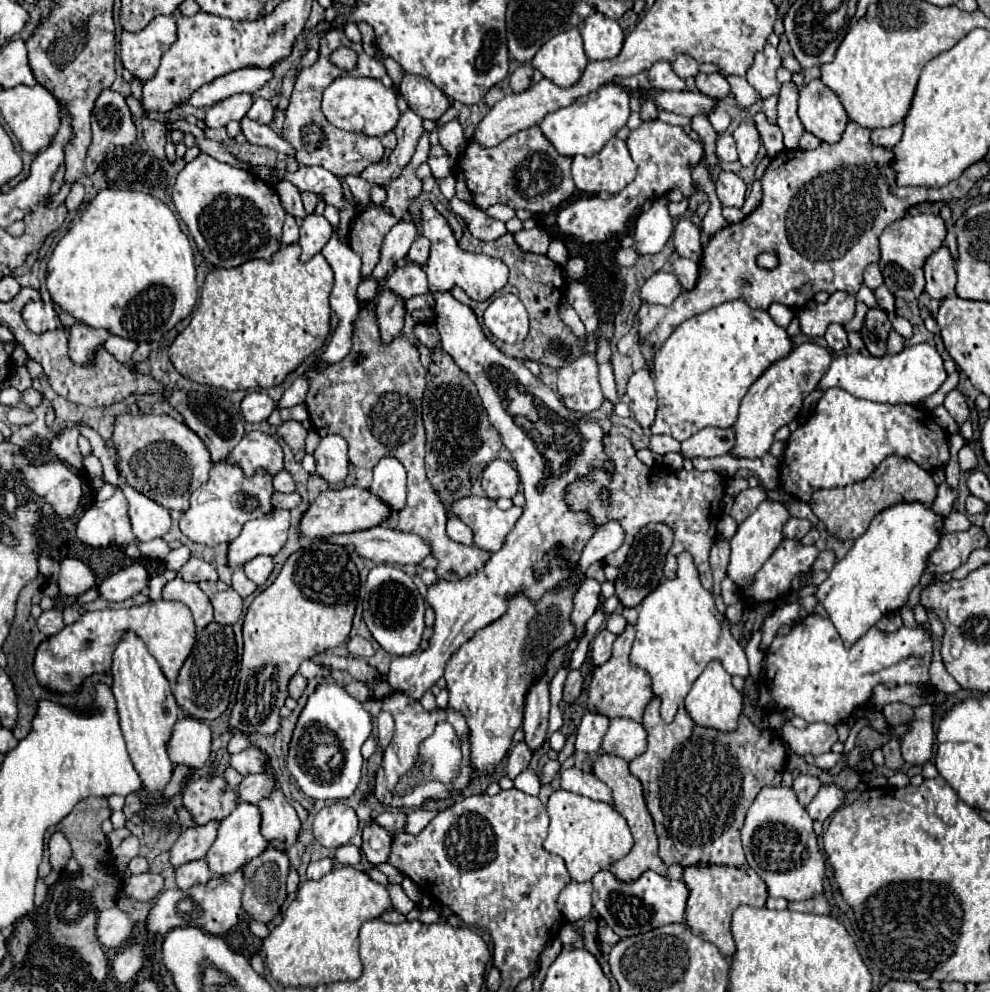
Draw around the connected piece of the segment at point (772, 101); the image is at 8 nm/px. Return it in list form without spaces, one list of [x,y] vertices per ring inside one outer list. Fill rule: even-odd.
[[[769,97],[763,101],[763,113],[767,115],[769,123],[777,121],[777,97]]]

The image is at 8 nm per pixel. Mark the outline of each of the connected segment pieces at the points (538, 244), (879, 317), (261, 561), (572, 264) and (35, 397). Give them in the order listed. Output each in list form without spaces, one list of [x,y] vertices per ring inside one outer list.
[[[521,229],[519,233],[515,233],[515,239],[517,239],[517,245],[521,245],[525,251],[531,251],[531,253],[541,253],[545,255],[547,249],[549,249],[549,243],[551,243],[551,237],[545,229]]]
[[[869,309],[865,317],[865,325],[861,329],[861,337],[871,355],[881,357],[887,353],[887,337],[893,331],[893,325],[883,309]]]
[[[259,555],[259,557],[251,559],[249,563],[245,563],[245,565],[243,565],[243,571],[245,571],[245,575],[247,575],[253,583],[261,585],[261,583],[267,581],[267,577],[269,577],[271,571],[273,571],[273,557]]]
[[[571,257],[569,263],[565,265],[563,273],[565,273],[565,277],[571,279],[571,281],[573,281],[573,279],[581,279],[581,277],[587,273],[587,263],[585,263],[585,259],[581,259],[581,257]]]
[[[33,387],[25,389],[21,395],[23,395],[23,403],[25,403],[27,407],[31,407],[31,409],[33,409],[33,407],[37,407],[37,405],[43,401],[43,395],[41,395],[39,391],[35,391]]]

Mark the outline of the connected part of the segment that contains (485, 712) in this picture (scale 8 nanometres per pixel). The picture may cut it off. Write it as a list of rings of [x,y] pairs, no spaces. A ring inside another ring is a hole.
[[[561,547],[547,553],[547,563],[563,563],[571,575],[547,591],[537,603],[519,593],[509,599],[507,613],[487,627],[479,629],[445,667],[449,705],[461,711],[471,729],[471,763],[479,773],[493,773],[499,761],[507,755],[513,735],[523,727],[525,695],[531,685],[545,675],[545,665],[555,649],[567,647],[575,637],[571,623],[573,611],[573,581],[577,579],[579,563],[569,563]],[[547,653],[547,657],[545,657]]]

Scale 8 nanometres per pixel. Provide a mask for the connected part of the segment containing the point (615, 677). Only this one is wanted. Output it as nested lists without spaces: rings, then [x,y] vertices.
[[[627,625],[627,629],[613,643],[611,659],[607,663],[603,663],[603,665],[593,667],[591,681],[587,685],[587,695],[589,695],[587,709],[589,711],[601,713],[601,715],[605,715],[609,719],[613,719],[613,717],[627,717],[627,719],[633,719],[633,721],[643,719],[645,705],[651,701],[653,691],[649,687],[649,683],[651,683],[649,675],[645,671],[641,671],[639,667],[633,667],[629,663],[629,651],[631,651],[633,639],[635,639],[635,627]]]

